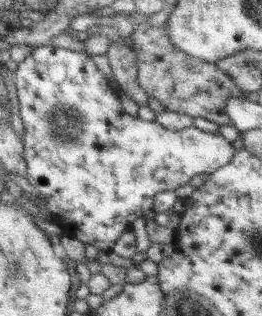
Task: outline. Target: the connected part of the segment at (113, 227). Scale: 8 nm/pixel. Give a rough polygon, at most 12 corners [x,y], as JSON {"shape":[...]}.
{"shape":[[41,46],[16,87],[29,181],[111,252],[156,197],[233,162],[127,114],[95,59]]}

